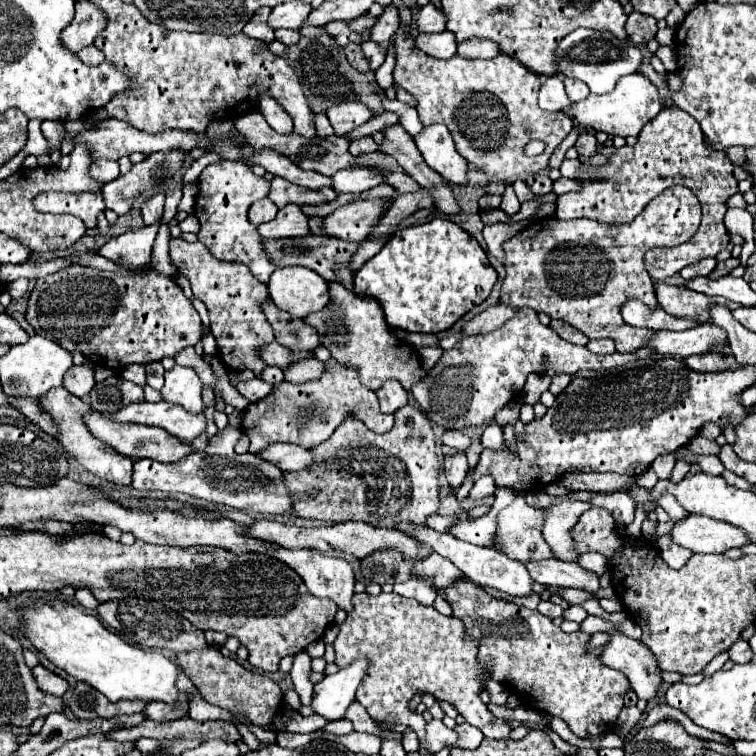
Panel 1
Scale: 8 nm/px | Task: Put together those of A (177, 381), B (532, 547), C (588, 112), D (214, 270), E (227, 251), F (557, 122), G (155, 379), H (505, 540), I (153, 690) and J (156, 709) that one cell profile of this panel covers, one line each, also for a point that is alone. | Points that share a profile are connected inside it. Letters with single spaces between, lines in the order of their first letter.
A
B H
C
D
E
F
G
I
J

